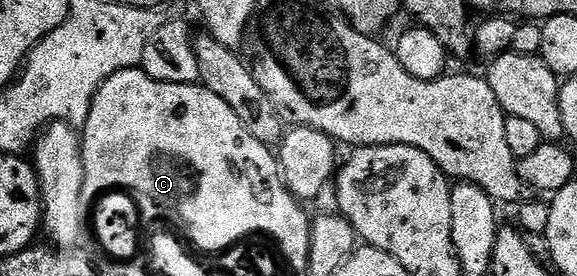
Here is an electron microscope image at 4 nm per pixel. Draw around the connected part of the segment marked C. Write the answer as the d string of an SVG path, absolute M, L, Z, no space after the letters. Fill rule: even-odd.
M140 67L124 68L122 72L111 74L107 82L93 95L93 105L89 111L87 122L83 126L83 139L81 141L81 157L85 167L85 181L83 182L83 198L89 197L89 192L97 192L97 188L105 188L105 184L125 184L125 188L133 188L137 192L137 200L141 200L143 206L147 206L150 214L156 216L170 216L172 220L177 220L177 224L182 224L189 231L189 236L201 244L201 248L221 248L221 244L231 244L241 236L241 232L249 232L249 228L269 228L269 232L277 232L281 236L281 244L285 244L285 252L295 254L296 260L309 260L309 247L311 246L311 234L309 226L311 223L310 213L305 213L302 201L289 193L289 188L281 179L279 171L279 160L274 149L270 145L259 142L243 126L243 122L219 98L219 94L211 94L200 83L195 84L164 84L155 78L151 78Z

